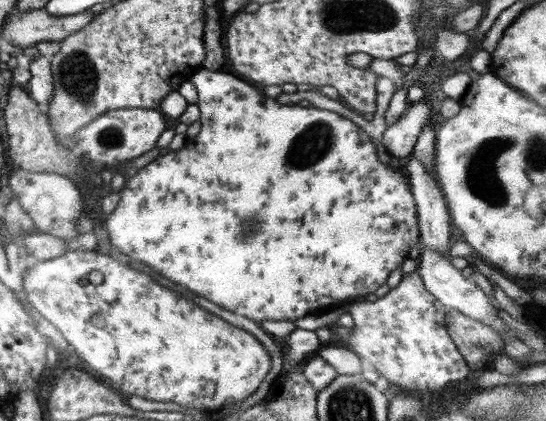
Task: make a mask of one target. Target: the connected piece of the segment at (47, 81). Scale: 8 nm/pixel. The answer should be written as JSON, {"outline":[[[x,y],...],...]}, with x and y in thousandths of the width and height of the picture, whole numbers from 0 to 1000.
{"outline":[[[73,128],[53,147],[57,185],[46,204],[48,216],[66,245],[81,259],[90,247],[97,223],[97,178],[92,138]]]}

